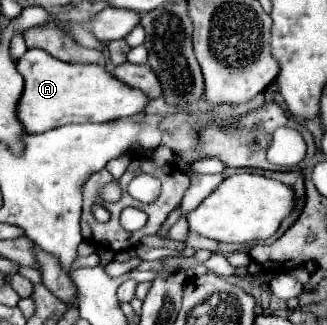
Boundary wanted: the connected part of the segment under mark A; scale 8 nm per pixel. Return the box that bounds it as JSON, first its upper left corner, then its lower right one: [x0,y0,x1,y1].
[16,48,150,134]

